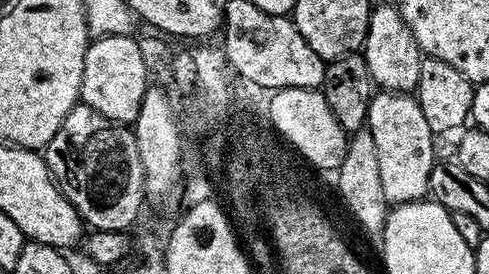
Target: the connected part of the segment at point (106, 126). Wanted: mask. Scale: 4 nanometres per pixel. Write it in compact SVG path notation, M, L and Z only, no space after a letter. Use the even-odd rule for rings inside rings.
M77 104L67 116L64 117L62 128L54 132L54 140L45 146L42 157L48 164L48 170L60 186L60 190L76 206L77 212L92 230L104 230L104 208L116 206L128 188L128 180L132 174L132 166L138 160L138 140L135 129L127 125L111 122L94 108Z

